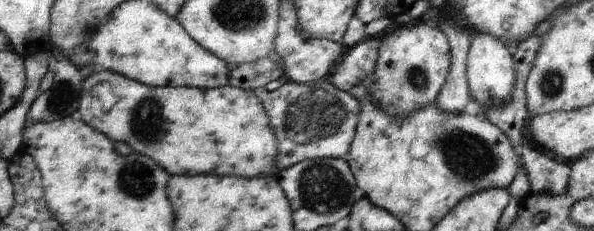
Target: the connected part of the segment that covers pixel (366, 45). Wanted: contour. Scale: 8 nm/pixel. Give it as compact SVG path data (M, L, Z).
M369 37L348 49L336 73L328 77L329 83L346 92L350 92L355 85L361 85L375 71L379 45L381 38Z

